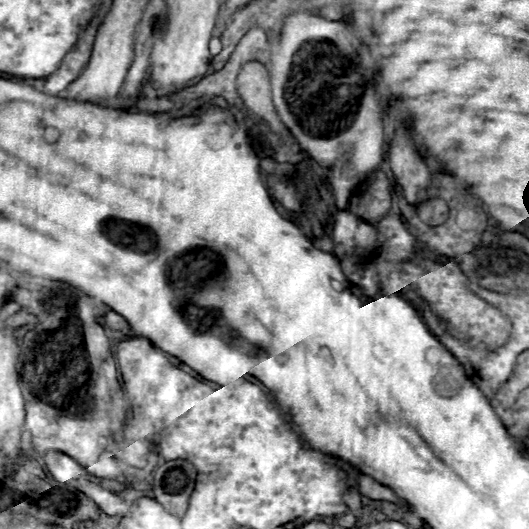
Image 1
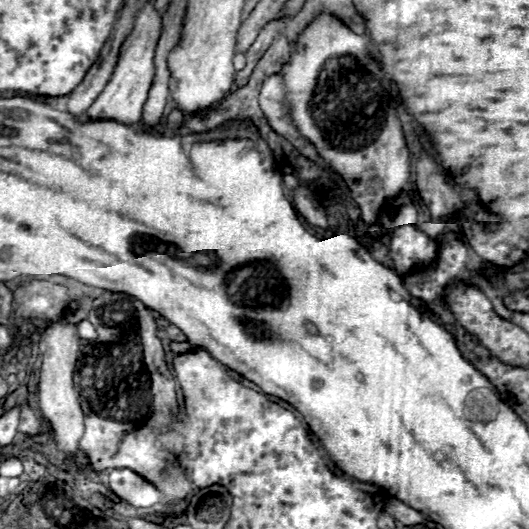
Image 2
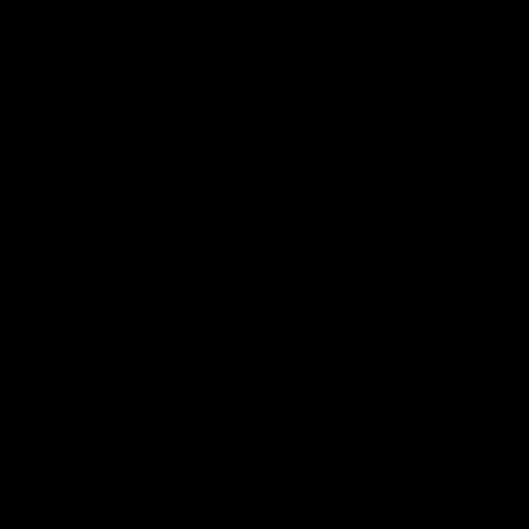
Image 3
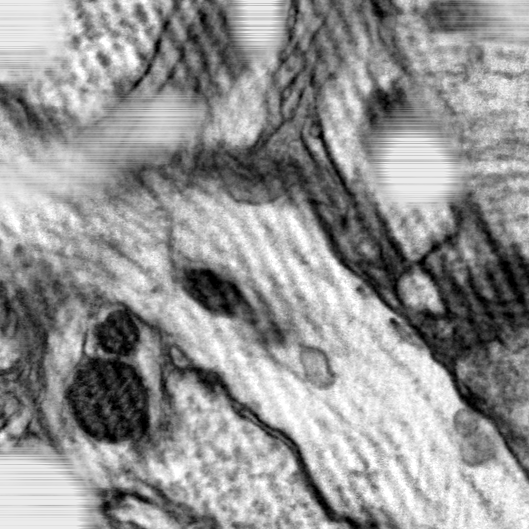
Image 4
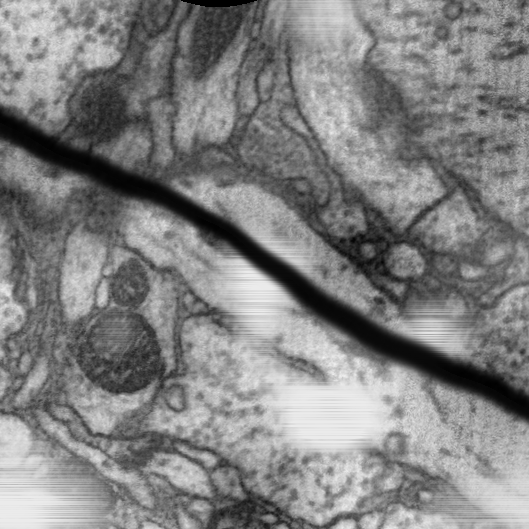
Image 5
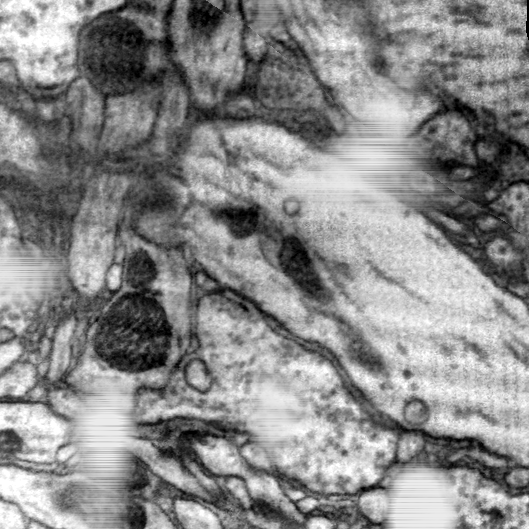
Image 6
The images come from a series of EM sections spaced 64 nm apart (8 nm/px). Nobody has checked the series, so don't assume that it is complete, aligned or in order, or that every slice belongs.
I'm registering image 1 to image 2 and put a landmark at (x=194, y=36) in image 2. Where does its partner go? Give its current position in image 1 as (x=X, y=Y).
(x=171, y=20)

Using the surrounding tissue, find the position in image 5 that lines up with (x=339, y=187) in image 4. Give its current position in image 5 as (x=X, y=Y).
(x=322, y=161)

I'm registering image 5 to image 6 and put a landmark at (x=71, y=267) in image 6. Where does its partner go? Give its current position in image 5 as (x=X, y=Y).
(x=62, y=273)

